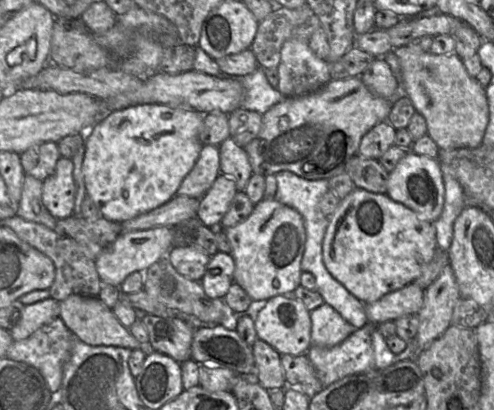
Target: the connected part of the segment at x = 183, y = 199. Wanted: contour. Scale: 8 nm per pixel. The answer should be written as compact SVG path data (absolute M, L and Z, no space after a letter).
M177 194L160 207L122 222L122 232L174 227L185 220L196 217L199 206L200 199Z

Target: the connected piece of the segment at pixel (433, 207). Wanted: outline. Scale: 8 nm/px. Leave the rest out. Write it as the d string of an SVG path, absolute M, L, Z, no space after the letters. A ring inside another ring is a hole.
M407 153L389 173L386 195L411 209L418 216L434 223L444 207L445 187L440 163L437 159Z

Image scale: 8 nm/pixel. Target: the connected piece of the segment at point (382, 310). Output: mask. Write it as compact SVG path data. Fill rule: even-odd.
M411 283L388 293L376 302L365 304L367 320L374 324L392 321L408 315L418 315L423 306L425 290Z

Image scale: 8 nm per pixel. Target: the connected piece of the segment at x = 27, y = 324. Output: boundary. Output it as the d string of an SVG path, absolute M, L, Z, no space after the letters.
M52 298L25 305L16 325L9 331L14 341L28 338L36 330L59 317L60 302Z

